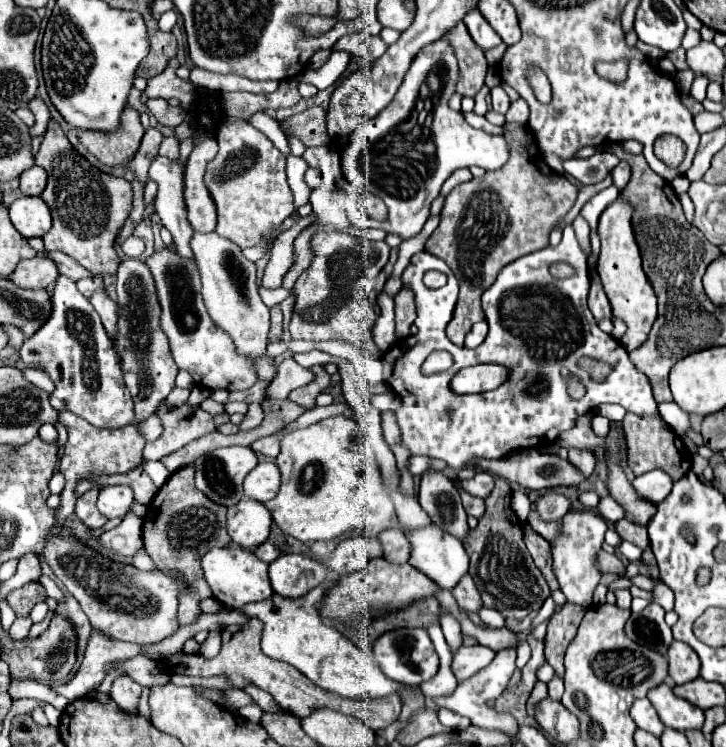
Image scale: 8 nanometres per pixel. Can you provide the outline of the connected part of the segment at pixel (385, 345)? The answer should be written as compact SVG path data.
M380 290L376 302L380 306L380 318L376 320L374 338L376 338L378 348L382 352L386 352L396 342L396 336L394 336L394 298L388 296L384 290Z

